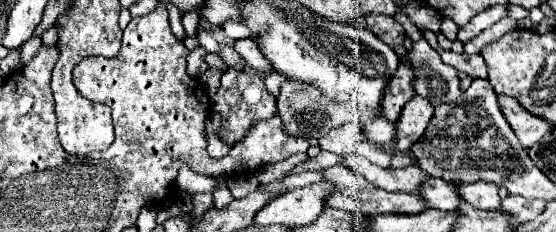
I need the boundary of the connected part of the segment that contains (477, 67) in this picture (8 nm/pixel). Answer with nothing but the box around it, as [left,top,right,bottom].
[438,50,486,78]

